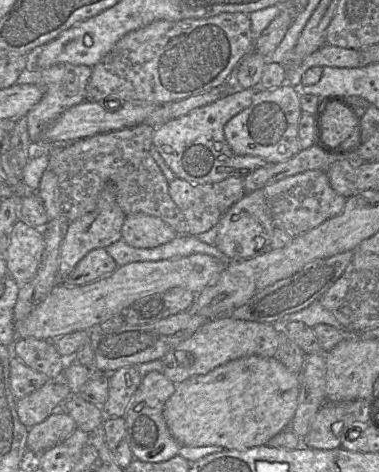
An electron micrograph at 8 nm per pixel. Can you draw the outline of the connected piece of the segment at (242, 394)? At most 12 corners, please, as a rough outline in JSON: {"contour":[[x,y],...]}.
{"contour":[[246,356],[176,384],[181,446],[248,450],[288,427],[299,377]]}

